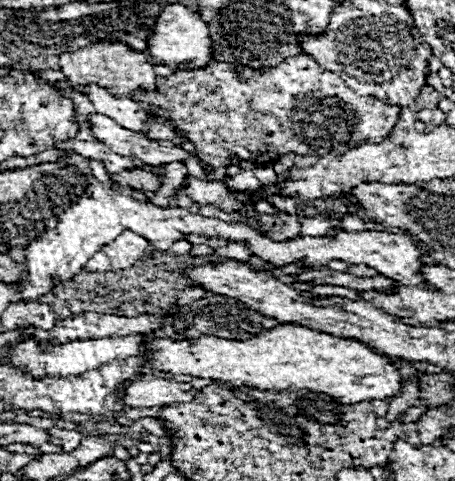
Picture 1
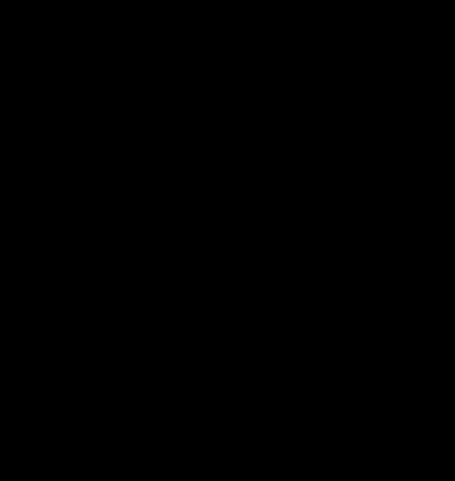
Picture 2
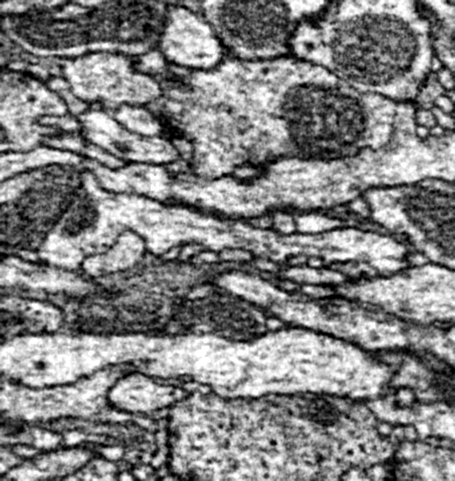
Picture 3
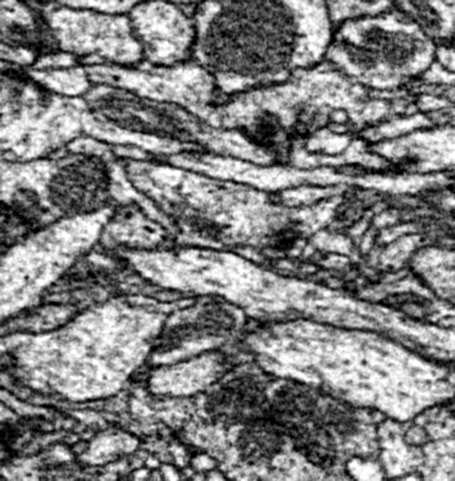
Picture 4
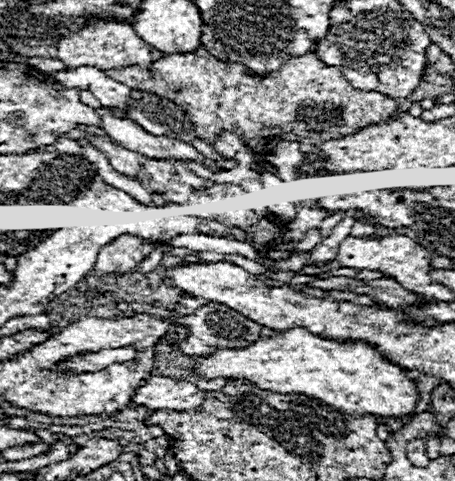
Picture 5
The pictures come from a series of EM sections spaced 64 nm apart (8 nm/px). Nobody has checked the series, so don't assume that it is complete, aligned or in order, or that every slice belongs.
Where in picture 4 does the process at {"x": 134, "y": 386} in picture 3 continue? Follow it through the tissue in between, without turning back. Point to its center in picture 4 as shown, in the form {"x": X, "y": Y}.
{"x": 187, "y": 379}

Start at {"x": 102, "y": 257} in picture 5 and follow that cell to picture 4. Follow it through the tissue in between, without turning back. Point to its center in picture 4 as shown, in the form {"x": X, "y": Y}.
{"x": 131, "y": 228}

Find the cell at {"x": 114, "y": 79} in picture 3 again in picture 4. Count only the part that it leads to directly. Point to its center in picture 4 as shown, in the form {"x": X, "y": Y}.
{"x": 81, "y": 31}

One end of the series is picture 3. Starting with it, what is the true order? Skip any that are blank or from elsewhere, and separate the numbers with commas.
3, 1, 5, 4

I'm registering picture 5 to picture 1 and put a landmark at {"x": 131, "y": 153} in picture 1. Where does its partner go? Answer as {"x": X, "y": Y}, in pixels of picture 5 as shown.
{"x": 130, "y": 146}

